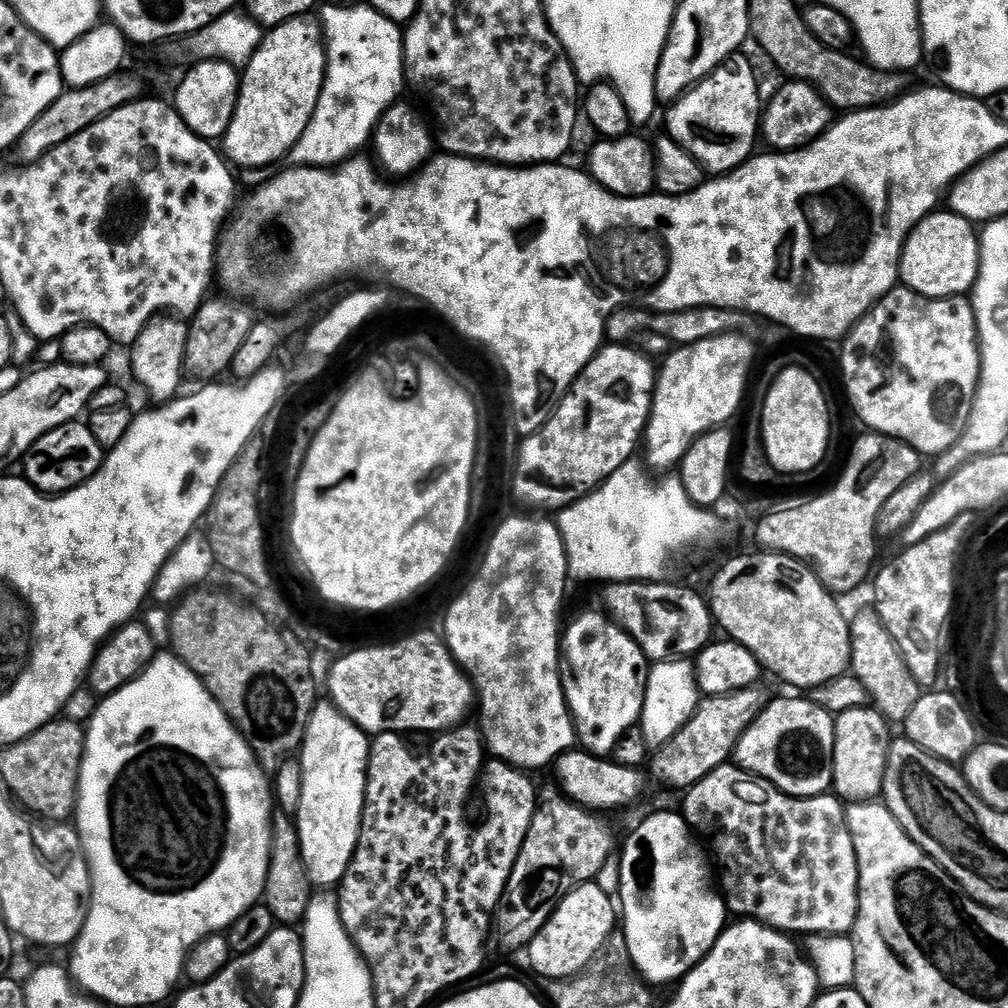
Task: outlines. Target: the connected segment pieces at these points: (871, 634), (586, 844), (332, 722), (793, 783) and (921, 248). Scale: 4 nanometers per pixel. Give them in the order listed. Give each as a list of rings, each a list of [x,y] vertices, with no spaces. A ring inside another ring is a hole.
[[[875,611],[860,612],[856,617],[853,615],[850,627],[852,629],[851,675],[857,676],[862,686],[866,686],[869,701],[876,711],[882,713],[889,721],[903,721],[914,706],[914,702],[918,702],[922,687],[911,676],[895,640],[887,632]]]
[[[559,787],[536,801],[536,813],[523,833],[520,853],[508,879],[512,884],[556,884],[556,892],[565,897],[579,884],[591,884],[599,877],[609,859],[612,832],[589,809],[573,804]],[[608,856],[608,857],[607,857]]]
[[[316,702],[304,731],[304,742],[298,749],[301,766],[301,800],[294,813],[296,833],[300,839],[300,853],[313,885],[328,890],[339,885],[352,860],[353,850],[360,837],[360,823],[364,817],[364,795],[368,785],[368,758],[370,736],[363,732],[350,718],[343,716],[331,702]]]
[[[811,699],[771,701],[740,736],[734,760],[745,772],[767,780],[787,796],[823,796],[832,788],[835,729],[833,716]]]
[[[951,210],[929,212],[918,221],[900,251],[898,276],[903,287],[930,300],[969,293],[976,275],[979,243],[977,229],[972,228],[973,221]]]

